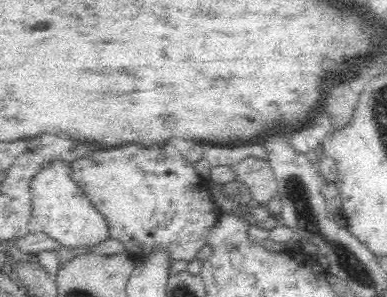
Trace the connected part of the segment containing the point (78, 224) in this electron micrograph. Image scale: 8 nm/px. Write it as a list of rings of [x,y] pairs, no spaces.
[[[52,162],[31,181],[32,221],[62,247],[91,252],[110,237],[108,220],[99,208],[69,179],[66,162]]]

